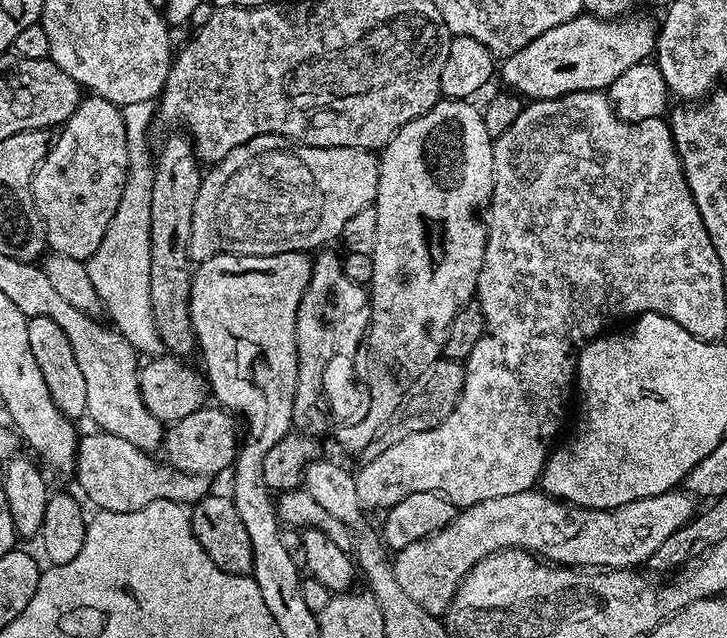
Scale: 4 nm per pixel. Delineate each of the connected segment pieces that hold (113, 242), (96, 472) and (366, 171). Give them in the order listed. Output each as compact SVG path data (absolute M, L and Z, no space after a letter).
M129 119L126 123L128 139L128 181L122 190L122 198L106 226L106 234L102 242L98 242L98 250L86 261L90 282L94 282L94 290L98 290L103 311L112 315L111 323L116 331L123 334L136 349L137 353L151 358L161 351L162 345L158 326L154 320L154 310L150 304L150 198L154 186L154 156L148 153L148 124L144 120Z
M92 430L89 436L81 435L76 449L74 477L80 483L88 500L102 512L126 514L130 510L142 510L150 502L173 500L176 504L193 506L209 495L209 477L193 472L183 472L167 462L155 464L153 457L138 446L130 446L126 438L118 438L109 432Z
M259 136L258 138L250 138L250 142L246 142L242 146L238 146L234 150L230 150L230 154L226 154L226 158L222 158L220 163L209 167L206 175L200 181L200 189L198 190L198 198L194 202L194 214L192 215L192 225L190 226L190 246L188 247L188 256L194 262L208 260L212 256L218 256L221 252L229 252L235 256L273 256L274 254L286 254L287 252L306 252L311 253L312 248L315 250L323 249L332 239L339 237L344 231L346 222L350 218L354 218L354 214L358 214L358 210L369 207L376 199L376 191L378 190L378 178L380 177L380 161L375 151L367 148L311 148L309 144L302 144L298 140L289 140L287 136Z

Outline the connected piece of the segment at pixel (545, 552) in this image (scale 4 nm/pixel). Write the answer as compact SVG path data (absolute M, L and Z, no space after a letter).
M529 490L526 492L519 492L518 494L506 494L506 498L486 498L486 502L478 502L472 504L470 507L457 511L456 516L446 525L440 532L434 533L426 540L419 540L410 546L403 548L401 552L395 553L392 561L392 569L398 578L402 590L406 590L406 594L410 594L410 598L414 598L414 602L418 602L418 606L422 606L434 617L440 618L447 613L448 607L452 605L452 599L456 593L456 587L459 586L464 575L473 568L476 563L482 558L486 558L492 552L501 552L504 548L522 548L526 552L533 553L541 558L547 558L551 563L563 564L584 570L611 570L614 568L627 568L629 570L635 569L636 564L643 565L654 554L654 550L658 550L658 546L662 546L662 542L666 542L666 538L670 538L670 534L674 534L676 528L681 528L683 524L687 524L692 519L694 513L697 511L697 501L691 495L685 494L680 490L673 490L671 492L663 492L654 498L642 498L638 502L630 502L621 508L607 508L606 510L594 510L593 508L575 508L573 504L566 504L562 500L555 500L543 490Z

